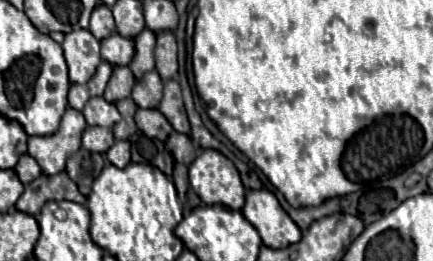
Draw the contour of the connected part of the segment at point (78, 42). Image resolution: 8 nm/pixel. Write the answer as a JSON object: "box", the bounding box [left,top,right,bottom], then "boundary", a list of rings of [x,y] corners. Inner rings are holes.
{"box":[62,29,102,85],"boundary":[[[86,29],[68,33],[62,43],[62,49],[68,63],[70,83],[84,85],[96,73],[96,67],[102,63],[101,45]]]}

